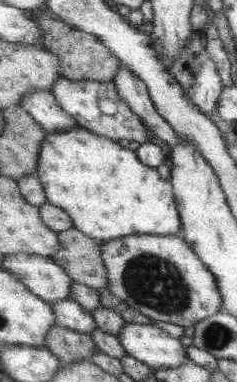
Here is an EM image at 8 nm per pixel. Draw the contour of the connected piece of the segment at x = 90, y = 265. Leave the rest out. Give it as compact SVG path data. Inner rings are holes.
M75 227L59 231L59 250L53 260L78 282L94 289L108 288L108 270L104 265L101 243Z

